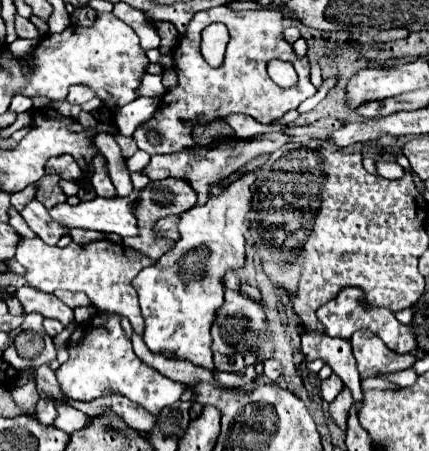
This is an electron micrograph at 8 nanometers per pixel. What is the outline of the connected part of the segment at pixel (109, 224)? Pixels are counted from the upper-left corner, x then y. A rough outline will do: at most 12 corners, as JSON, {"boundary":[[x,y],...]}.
{"boundary":[[137,174],[127,198],[59,204],[49,214],[69,228],[137,236],[135,206],[147,188]]}

